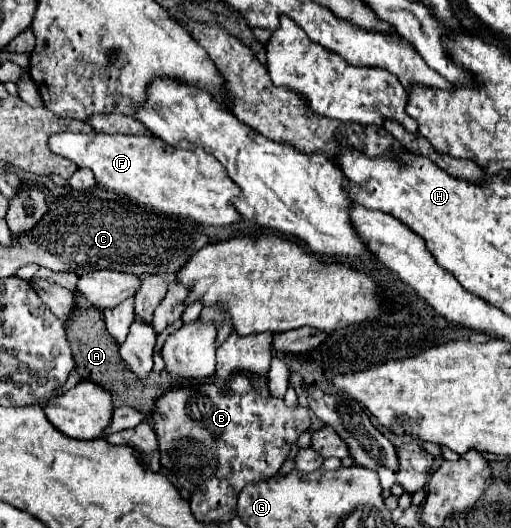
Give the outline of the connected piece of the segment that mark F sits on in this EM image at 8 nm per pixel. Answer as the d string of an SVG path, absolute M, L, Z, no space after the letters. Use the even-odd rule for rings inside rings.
M56 133L50 137L50 149L74 161L78 167L92 169L98 185L124 193L144 207L180 219L192 219L200 225L224 227L240 221L240 213L232 207L232 197L242 193L240 187L230 181L216 157L196 145L186 145L186 141L172 147L156 137Z

